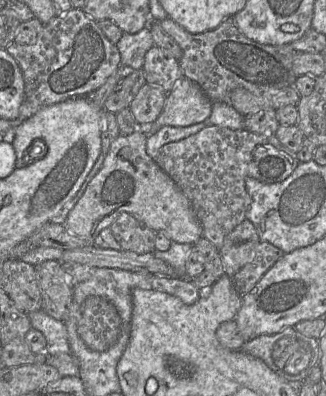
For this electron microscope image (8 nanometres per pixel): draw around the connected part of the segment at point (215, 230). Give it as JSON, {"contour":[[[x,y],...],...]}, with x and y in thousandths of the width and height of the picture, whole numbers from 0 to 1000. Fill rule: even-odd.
{"contour":[[[632,316],[595,341],[506,364],[475,409],[580,503],[620,571],[620,596],[666,631],[681,624],[690,598],[758,553],[767,503],[752,452],[773,447],[813,465],[856,462],[920,412],[911,386],[871,371],[844,341],[660,316]]]}

